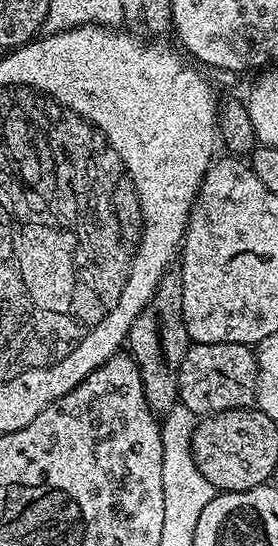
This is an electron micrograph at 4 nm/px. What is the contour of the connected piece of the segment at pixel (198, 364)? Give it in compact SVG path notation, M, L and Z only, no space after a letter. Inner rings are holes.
M195 342L188 348L184 356L184 364L180 364L178 373L178 401L187 406L195 416L209 416L240 410L255 405L258 380L258 355L250 346L221 342L220 344L204 344Z

